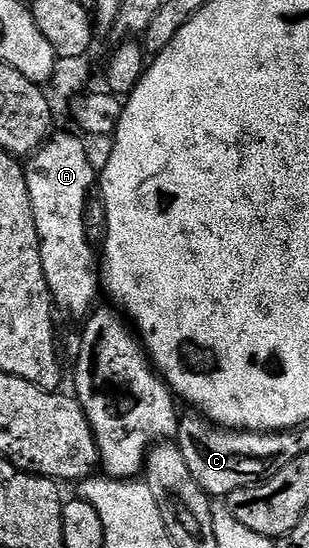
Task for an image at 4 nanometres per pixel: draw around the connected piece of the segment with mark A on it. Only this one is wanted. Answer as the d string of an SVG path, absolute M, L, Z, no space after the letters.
M52 134L47 142L26 160L27 188L29 201L33 205L33 221L37 225L41 265L45 269L45 281L51 290L56 308L78 321L86 320L96 306L95 294L101 291L101 275L97 270L97 251L87 244L87 194L97 183L97 167L91 164L87 147L78 139L80 136Z

